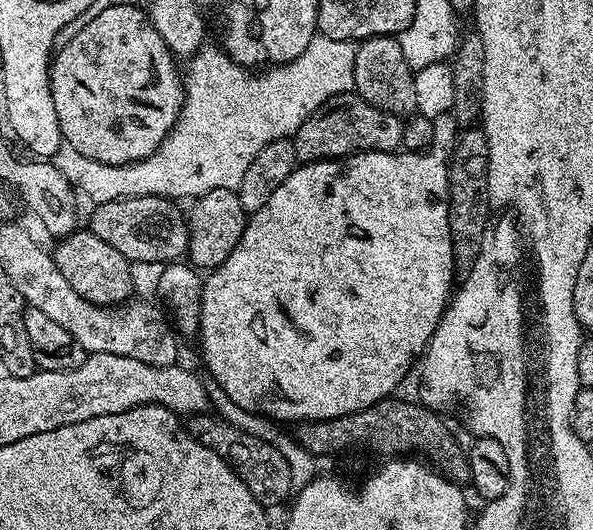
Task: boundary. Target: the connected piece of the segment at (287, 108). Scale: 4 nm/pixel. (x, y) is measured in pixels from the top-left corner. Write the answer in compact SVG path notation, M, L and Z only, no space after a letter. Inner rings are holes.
M317 36L306 44L306 52L302 52L302 56L289 62L269 65L263 72L253 72L249 67L240 65L219 45L216 46L205 44L187 59L188 71L185 69L182 74L184 103L180 115L164 143L149 158L125 166L111 166L84 158L82 152L73 150L67 144L61 145L54 161L58 172L66 176L69 187L73 191L81 190L92 204L151 194L173 200L195 200L215 190L236 191L242 184L246 168L250 168L250 160L254 160L254 156L258 156L266 144L279 138L291 139L298 127L324 103L334 96L349 93L354 87L356 42Z

